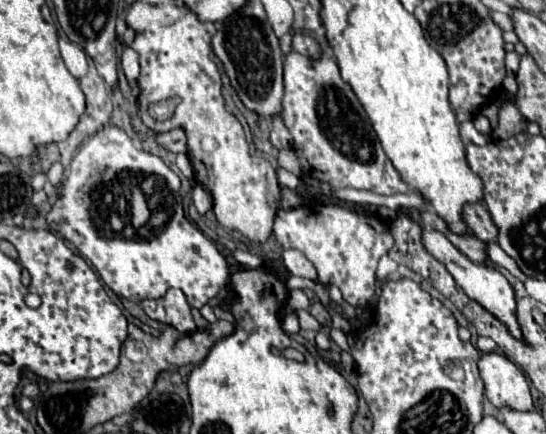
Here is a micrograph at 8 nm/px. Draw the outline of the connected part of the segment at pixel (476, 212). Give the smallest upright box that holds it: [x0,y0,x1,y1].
[462,202,496,242]

